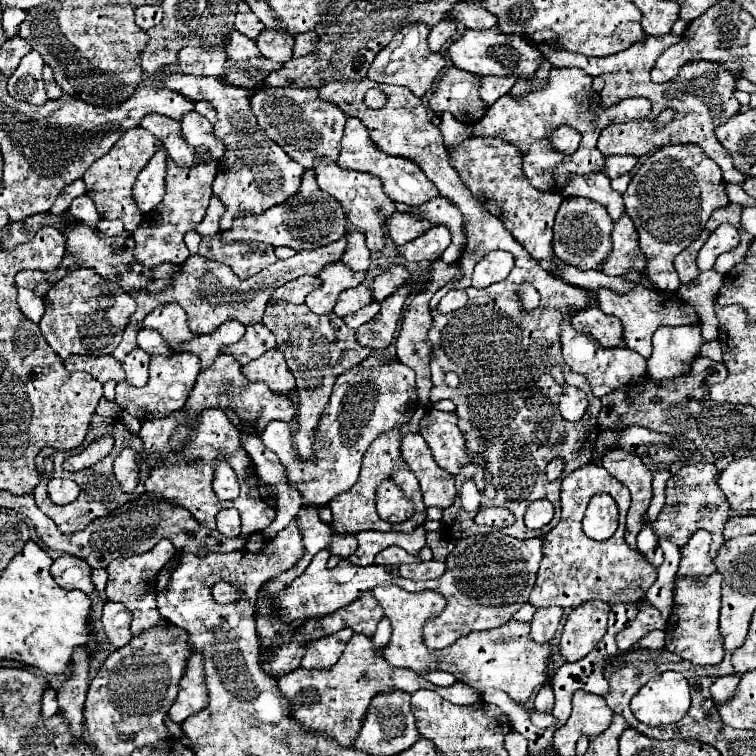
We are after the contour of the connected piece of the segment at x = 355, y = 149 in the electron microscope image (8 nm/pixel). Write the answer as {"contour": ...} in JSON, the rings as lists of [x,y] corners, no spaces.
{"contour":[[[354,117],[348,119],[346,129],[344,129],[342,151],[340,151],[340,157],[338,157],[338,167],[342,167],[342,169],[354,169],[354,171],[364,171],[364,173],[372,173],[372,175],[380,175],[380,179],[384,181],[386,195],[392,201],[406,203],[410,207],[422,205],[422,203],[434,199],[436,195],[440,195],[436,191],[434,183],[420,169],[416,169],[412,161],[384,155],[378,147],[374,147],[374,143],[368,137],[368,129],[360,123],[360,119],[354,119]]]}

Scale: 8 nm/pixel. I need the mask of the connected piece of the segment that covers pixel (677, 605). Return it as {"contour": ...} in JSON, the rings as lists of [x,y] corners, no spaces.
{"contour":[[[712,573],[702,585],[698,585],[692,577],[680,577],[674,585],[674,609],[666,623],[666,649],[680,655],[682,659],[694,665],[720,665],[724,659],[724,641],[718,631],[720,627],[720,573]]]}

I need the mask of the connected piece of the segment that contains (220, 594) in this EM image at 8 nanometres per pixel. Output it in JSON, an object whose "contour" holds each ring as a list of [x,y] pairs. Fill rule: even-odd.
{"contour":[[[218,581],[212,587],[212,597],[216,603],[234,603],[242,597],[242,591],[236,589],[234,585],[230,585],[228,581]]]}

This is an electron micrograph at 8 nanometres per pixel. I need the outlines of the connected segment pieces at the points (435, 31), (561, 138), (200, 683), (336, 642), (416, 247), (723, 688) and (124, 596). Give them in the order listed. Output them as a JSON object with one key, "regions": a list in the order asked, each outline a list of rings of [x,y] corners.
{"regions":[[[[446,17],[436,27],[432,27],[428,37],[428,45],[432,47],[432,51],[440,51],[446,45],[446,41],[456,33],[456,27],[458,23],[452,17]]],[[[558,127],[552,135],[552,145],[556,147],[556,151],[570,155],[580,145],[580,131],[576,131],[572,127]]],[[[194,653],[188,663],[188,671],[184,679],[180,681],[180,693],[170,709],[170,717],[176,723],[184,723],[190,715],[200,713],[204,707],[208,707],[204,657],[202,653]]],[[[342,629],[334,635],[328,635],[326,639],[308,643],[306,655],[302,657],[300,667],[304,667],[304,669],[328,669],[328,667],[332,667],[340,659],[340,655],[342,655],[342,651],[344,651],[344,647],[352,635],[354,635],[352,629]]],[[[436,225],[432,231],[420,235],[412,243],[400,245],[398,251],[406,261],[434,261],[440,259],[442,251],[450,245],[450,231],[444,225]]],[[[736,673],[716,677],[716,681],[714,681],[714,683],[712,683],[712,687],[710,687],[714,703],[716,703],[716,705],[720,705],[720,703],[728,701],[728,699],[732,697],[732,693],[734,693],[734,689],[736,689],[736,685],[738,685],[738,683],[740,683],[740,677],[738,677]]],[[[168,539],[160,541],[152,551],[146,551],[144,555],[134,555],[128,559],[116,559],[116,563],[108,565],[108,587],[106,587],[106,597],[108,601],[118,601],[124,603],[130,611],[132,611],[132,635],[138,635],[140,631],[154,627],[162,617],[158,613],[156,607],[156,579],[160,569],[168,563],[168,559],[172,559],[172,555],[176,555],[176,549],[172,547],[172,543],[168,543]]]]}

